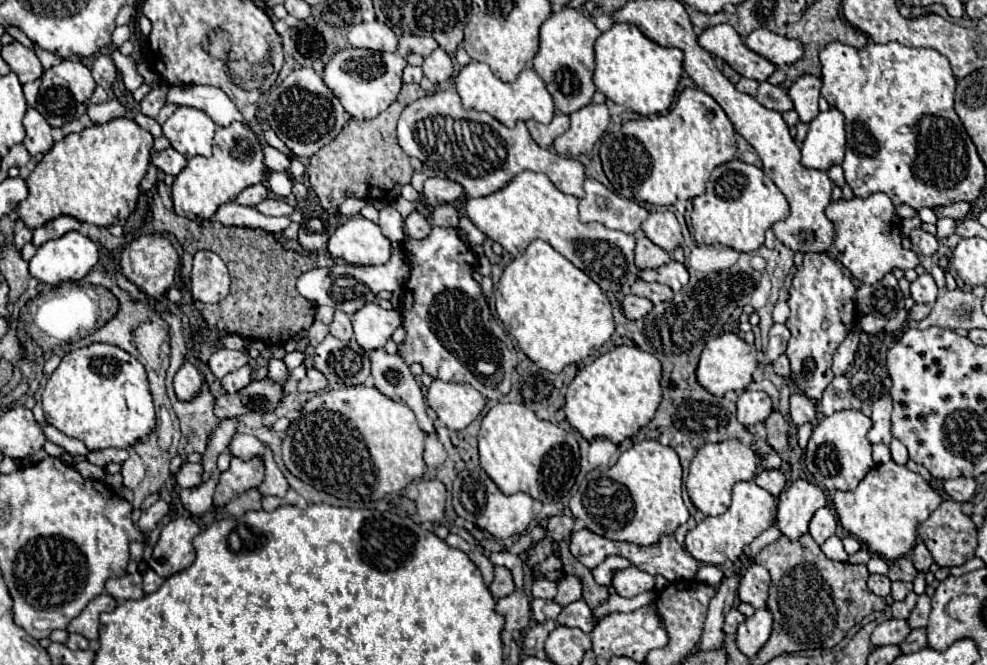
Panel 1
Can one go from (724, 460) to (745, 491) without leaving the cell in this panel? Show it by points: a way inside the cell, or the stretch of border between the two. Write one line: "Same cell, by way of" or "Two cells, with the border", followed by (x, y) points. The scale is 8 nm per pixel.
Two cells, with the border (707, 516), (720, 516), (721, 514), (724, 514), (732, 502), (733, 486), (737, 482), (754, 479)

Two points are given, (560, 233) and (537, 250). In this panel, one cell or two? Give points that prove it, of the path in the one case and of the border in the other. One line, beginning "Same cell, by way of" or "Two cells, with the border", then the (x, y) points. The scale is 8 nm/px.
Two cells, with the border (514, 258), (523, 254), (533, 240), (543, 240), (543, 242), (550, 244), (559, 254), (565, 256), (579, 270), (583, 270), (606, 293)

